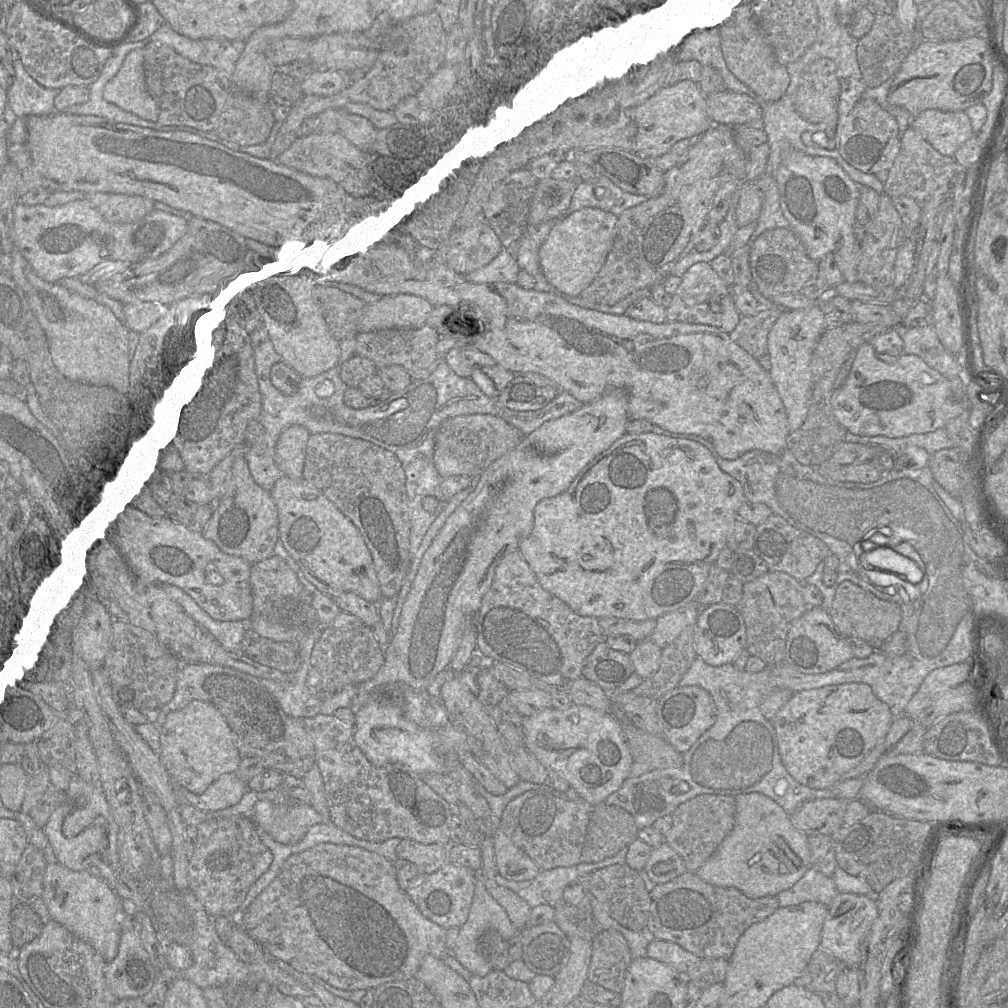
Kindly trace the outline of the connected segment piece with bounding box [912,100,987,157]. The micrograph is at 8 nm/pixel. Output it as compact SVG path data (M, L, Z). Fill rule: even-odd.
M976 100L967 109L945 111L927 108L914 111L912 125L939 153L953 157L958 147L976 135L986 119L986 108Z

